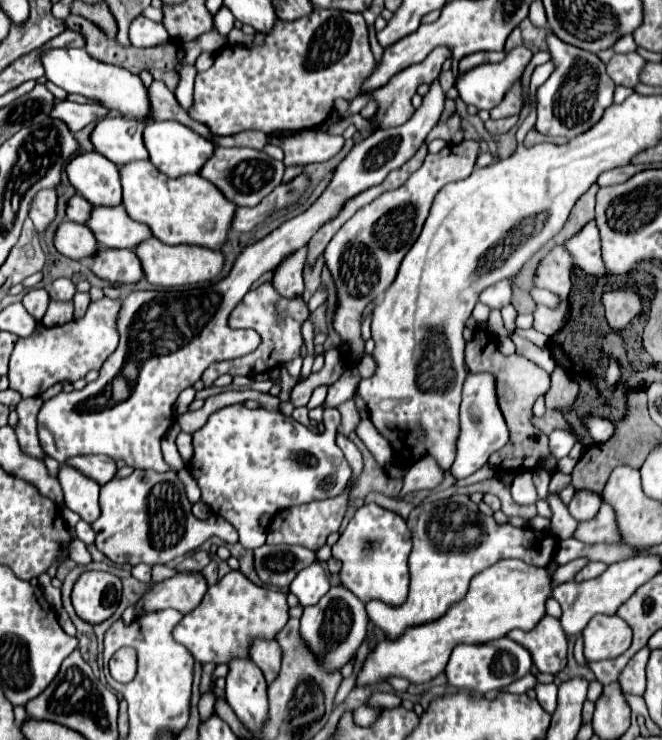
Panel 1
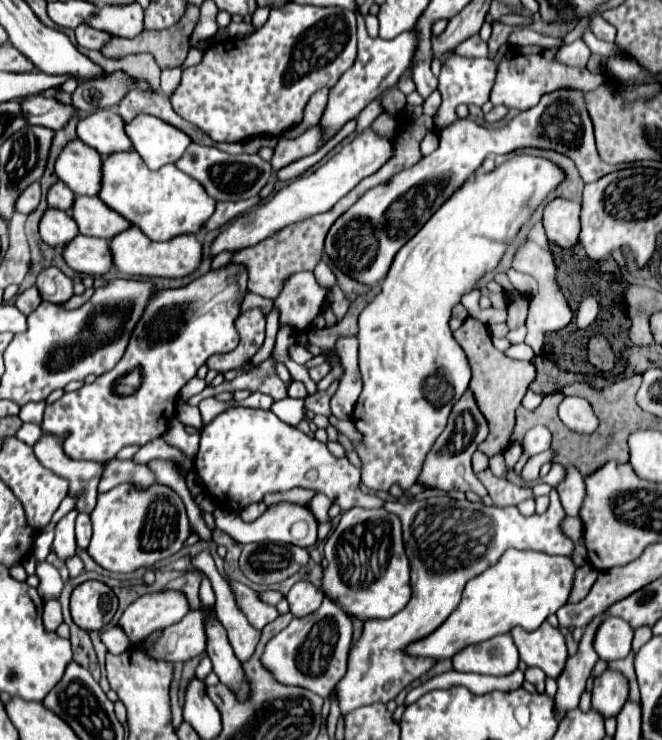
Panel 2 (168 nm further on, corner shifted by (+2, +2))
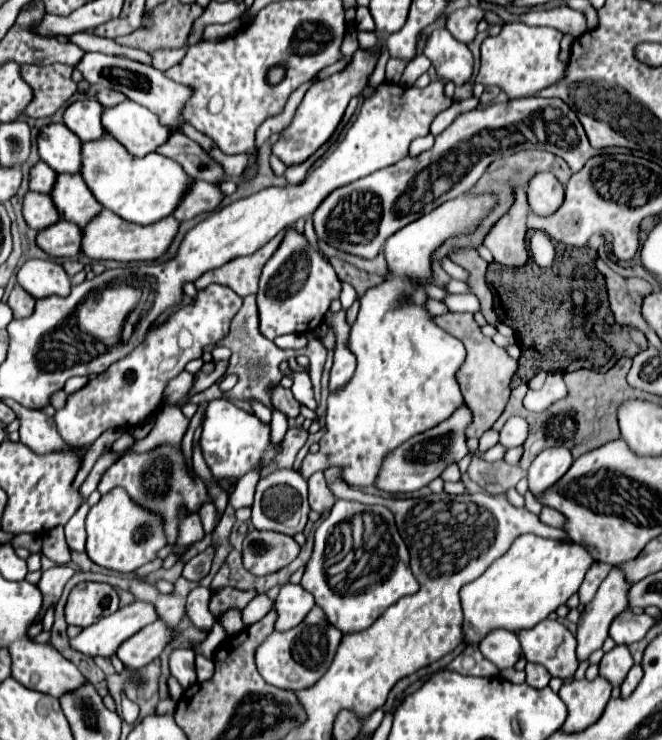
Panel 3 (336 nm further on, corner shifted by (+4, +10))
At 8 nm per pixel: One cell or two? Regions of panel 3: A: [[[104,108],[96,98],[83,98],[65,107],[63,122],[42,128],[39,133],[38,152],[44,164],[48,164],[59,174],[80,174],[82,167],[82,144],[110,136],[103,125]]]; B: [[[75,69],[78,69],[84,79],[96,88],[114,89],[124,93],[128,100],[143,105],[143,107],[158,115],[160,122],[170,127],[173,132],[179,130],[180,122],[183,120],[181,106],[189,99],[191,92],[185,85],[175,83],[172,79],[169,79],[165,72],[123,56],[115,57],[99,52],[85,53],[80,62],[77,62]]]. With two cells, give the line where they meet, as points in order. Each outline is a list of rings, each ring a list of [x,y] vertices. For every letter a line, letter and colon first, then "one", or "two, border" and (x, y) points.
A: two, border (62, 123), (73, 132), (83, 141)
B: one

